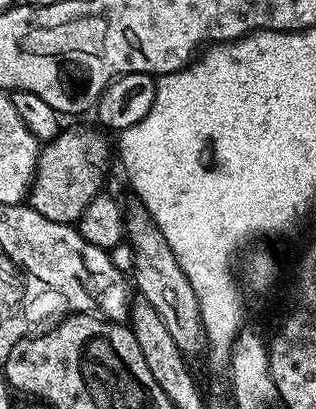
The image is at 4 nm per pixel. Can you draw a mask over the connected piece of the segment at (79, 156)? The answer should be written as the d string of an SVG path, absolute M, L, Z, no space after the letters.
M70 127L59 130L58 136L49 140L39 150L38 164L34 170L34 181L30 184L30 194L28 196L29 206L34 207L35 211L48 218L50 221L77 224L85 207L93 198L100 193L98 187L102 183L102 174L106 171L106 162L112 155L112 147L106 144L106 139L101 135L101 130L93 131L90 127Z

